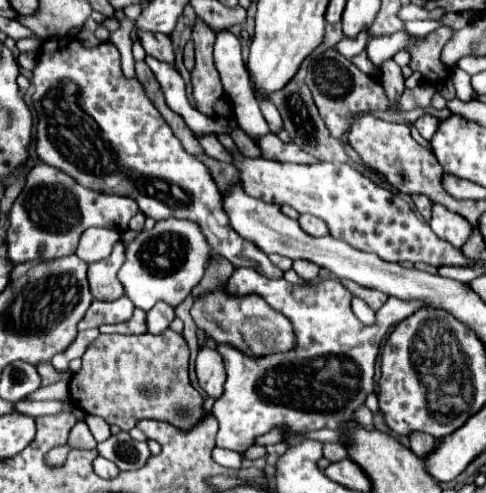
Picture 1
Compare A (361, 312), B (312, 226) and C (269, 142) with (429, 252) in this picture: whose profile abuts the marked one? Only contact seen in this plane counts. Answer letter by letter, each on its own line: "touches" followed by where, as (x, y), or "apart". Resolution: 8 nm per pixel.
A: apart
B: touches (320, 218)
C: touches (288, 162)

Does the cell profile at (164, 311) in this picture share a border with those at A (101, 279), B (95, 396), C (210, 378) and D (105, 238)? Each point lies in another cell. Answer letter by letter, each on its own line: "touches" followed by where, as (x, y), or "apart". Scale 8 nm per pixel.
A: apart
B: touches (157, 333)
C: apart
D: apart

